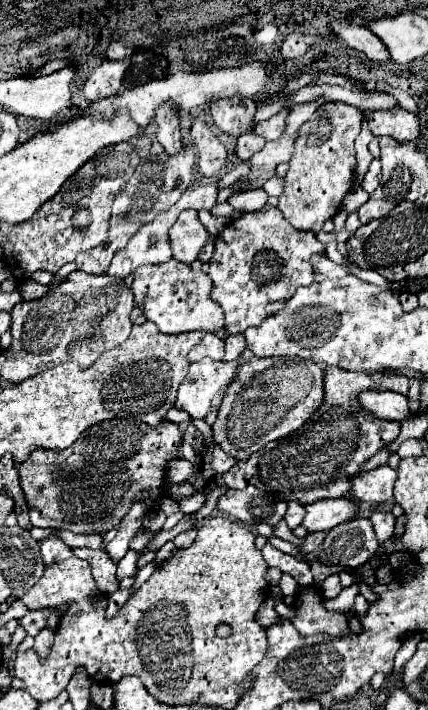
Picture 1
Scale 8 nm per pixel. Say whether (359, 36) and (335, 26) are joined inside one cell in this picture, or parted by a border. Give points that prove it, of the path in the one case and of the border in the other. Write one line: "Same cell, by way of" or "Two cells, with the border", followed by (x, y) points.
Same cell, by way of (347, 32)

